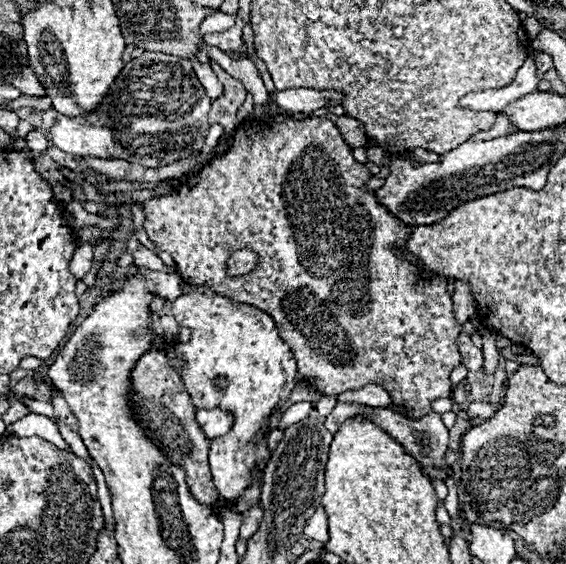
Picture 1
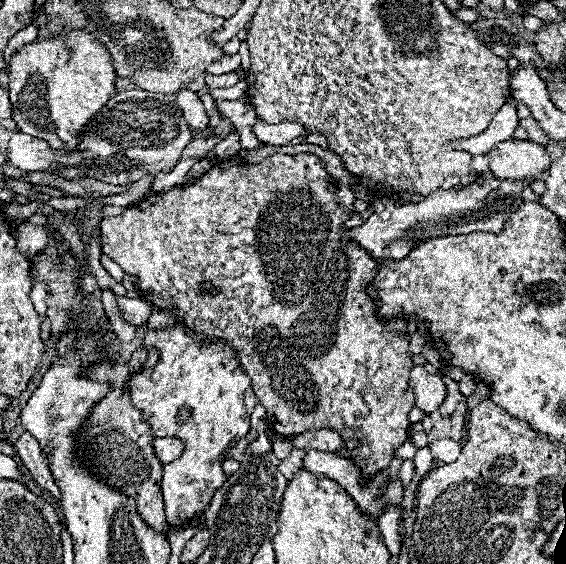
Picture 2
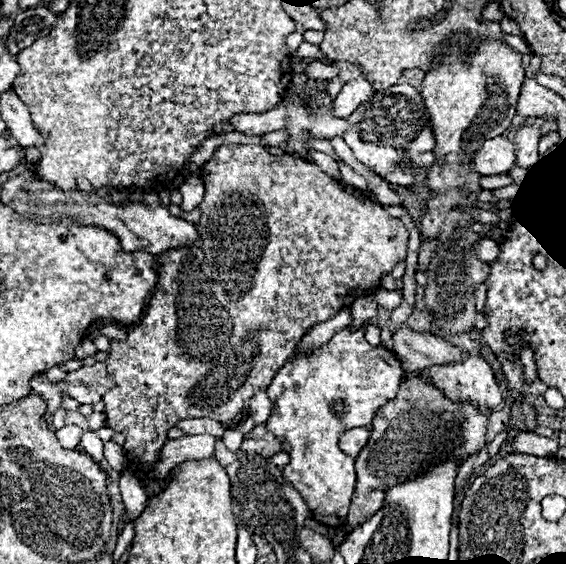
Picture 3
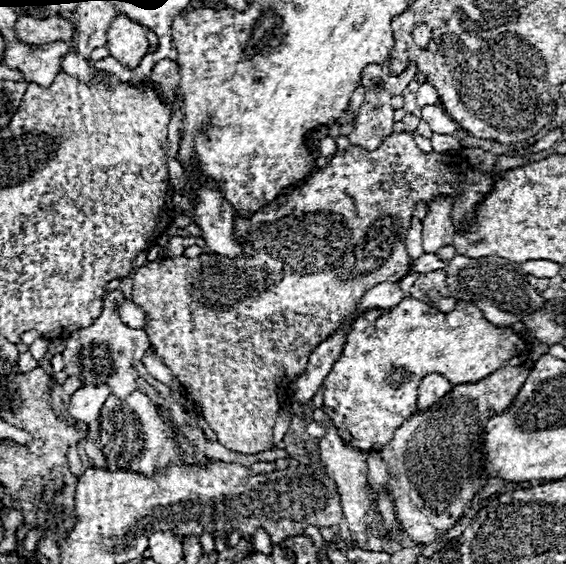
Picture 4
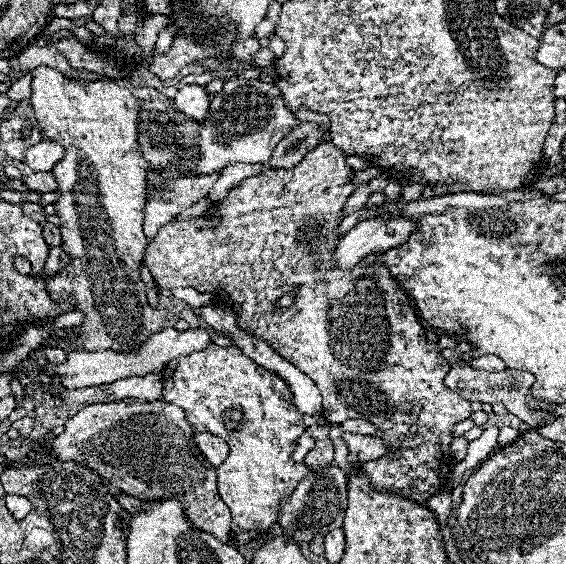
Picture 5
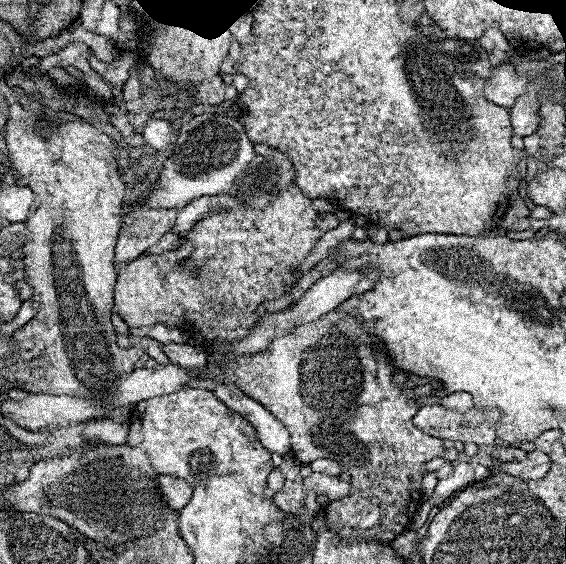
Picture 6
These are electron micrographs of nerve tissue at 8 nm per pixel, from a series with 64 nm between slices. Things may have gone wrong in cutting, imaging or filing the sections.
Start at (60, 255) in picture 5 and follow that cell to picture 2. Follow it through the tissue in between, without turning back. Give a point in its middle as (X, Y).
(29, 238)

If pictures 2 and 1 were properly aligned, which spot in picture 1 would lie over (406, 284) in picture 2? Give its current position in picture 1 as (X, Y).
(438, 250)

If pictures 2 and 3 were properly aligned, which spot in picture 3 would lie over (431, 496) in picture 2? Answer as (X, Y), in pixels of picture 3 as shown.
(88, 474)

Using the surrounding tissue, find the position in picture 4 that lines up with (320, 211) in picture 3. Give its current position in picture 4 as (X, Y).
(203, 360)

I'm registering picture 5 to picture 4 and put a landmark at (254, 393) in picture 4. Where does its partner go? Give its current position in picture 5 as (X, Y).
(213, 270)

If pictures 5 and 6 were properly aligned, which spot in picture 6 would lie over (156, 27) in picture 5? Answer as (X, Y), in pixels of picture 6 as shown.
(127, 64)

